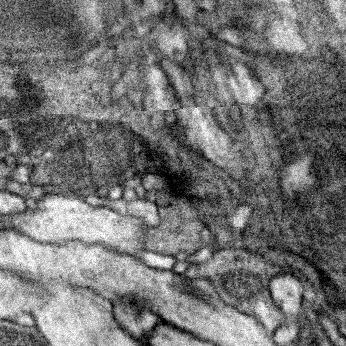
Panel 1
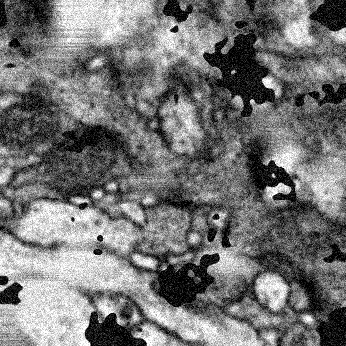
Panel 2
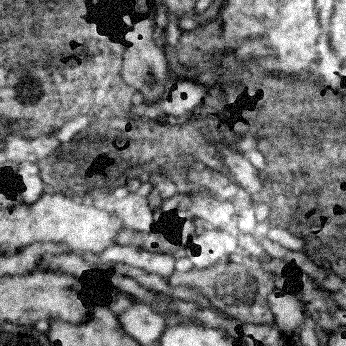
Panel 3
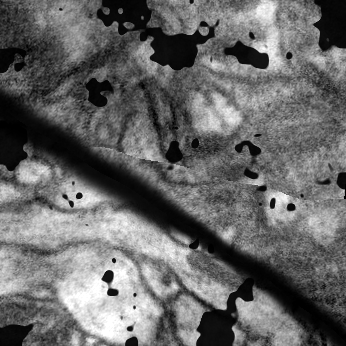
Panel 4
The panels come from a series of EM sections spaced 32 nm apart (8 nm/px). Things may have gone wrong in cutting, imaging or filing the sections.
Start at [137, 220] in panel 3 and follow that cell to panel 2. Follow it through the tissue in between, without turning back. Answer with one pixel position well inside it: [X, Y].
[134, 210]

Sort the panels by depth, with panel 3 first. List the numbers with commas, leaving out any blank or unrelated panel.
3, 1, 4, 2

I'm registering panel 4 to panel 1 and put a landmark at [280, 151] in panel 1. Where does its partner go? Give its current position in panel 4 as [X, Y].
[230, 174]

